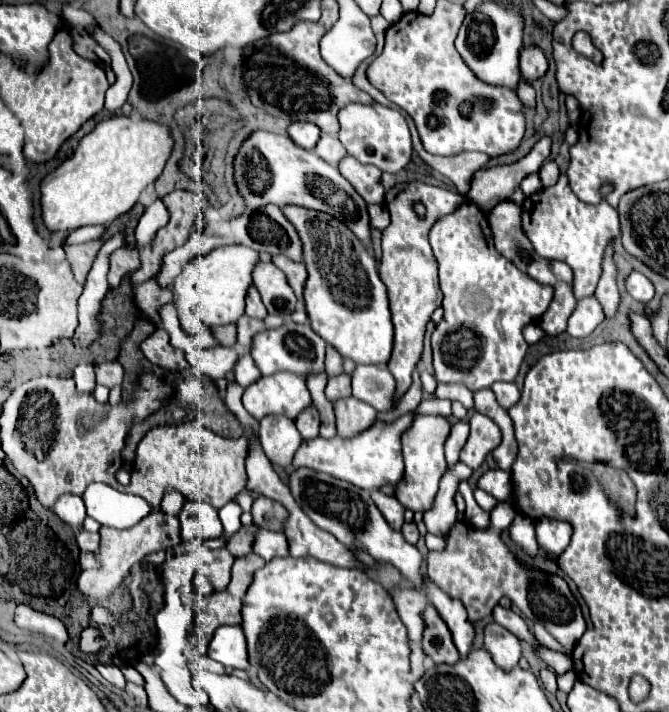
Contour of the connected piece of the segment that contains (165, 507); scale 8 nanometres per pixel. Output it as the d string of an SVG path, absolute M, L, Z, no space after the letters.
M168 492L168 494L164 496L162 504L160 504L162 512L166 512L166 514L174 514L174 516L180 512L182 506L184 506L184 498L182 498L182 494L178 494L178 492Z

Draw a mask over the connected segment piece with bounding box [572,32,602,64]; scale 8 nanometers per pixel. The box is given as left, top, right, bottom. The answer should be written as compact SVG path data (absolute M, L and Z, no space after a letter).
M576 32L574 38L572 38L572 46L574 46L574 50L578 54L586 56L588 60L594 60L596 64L602 62L602 52L592 44L592 40L590 40L590 36L586 32Z

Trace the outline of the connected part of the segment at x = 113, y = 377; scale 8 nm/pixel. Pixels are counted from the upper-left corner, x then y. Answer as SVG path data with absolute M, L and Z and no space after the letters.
M104 362L98 366L98 382L104 386L114 386L122 382L122 366L118 362Z

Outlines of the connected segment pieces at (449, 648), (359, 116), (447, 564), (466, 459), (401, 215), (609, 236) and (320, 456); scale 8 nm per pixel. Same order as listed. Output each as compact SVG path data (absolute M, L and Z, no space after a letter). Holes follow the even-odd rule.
M428 606L422 614L424 618L424 632L422 632L422 650L428 658L434 660L434 664L456 664L458 662L458 650L452 642L450 630L440 618L440 614Z
M348 104L338 112L340 142L346 152L362 164L374 164L382 172L398 172L412 158L410 130L404 116L398 110L380 104Z
M479 488L474 490L477 504L486 512L490 512L492 526L488 530L468 528L464 522L456 522L450 534L446 536L448 546L444 552L430 552L428 562L428 576L434 580L438 588L442 588L450 598L456 598L468 610L472 622L490 616L492 608L498 604L502 596L508 596L514 606L518 606L524 616L532 622L544 622L544 628L566 648L574 648L580 636L584 634L584 618L576 598L572 596L568 584L560 576L544 576L534 570L524 570L514 556L508 552L506 544L502 542L500 534L508 528L516 516L514 508L508 502L498 502Z
M474 412L468 418L470 436L460 452L460 460L470 468L478 468L484 458L502 442L502 430L487 416Z
M406 182L396 184L392 190L388 190L384 202L392 216L392 222L386 230L382 230L384 256L380 262L380 278L388 288L394 324L394 348L388 360L388 370L396 380L394 400L400 400L400 396L412 384L412 372L422 356L422 338L426 332L426 324L432 312L442 302L442 292L438 288L438 268L432 248L428 244L428 232L432 224L436 224L436 220L440 220L444 214L450 214L450 210L458 208L458 204L464 204L466 196L422 182ZM418 200L422 200L422 204L428 204L428 216L424 220L420 220L412 208L412 204Z
M562 174L554 186L542 188L529 196L528 205L524 201L522 209L523 229L533 243L536 254L572 266L576 300L594 294L602 276L602 256L606 252L606 244L620 236L616 208L610 208L606 202L594 206L578 200L568 186L566 174Z
M414 412L404 414L398 420L386 422L386 424L382 424L382 420L376 420L370 428L366 428L366 432L360 432L358 436L352 436L352 438L334 436L334 438L326 440L326 438L318 436L314 440L304 440L296 452L292 466L294 468L306 466L316 472L324 472L324 474L330 474L338 480L346 480L364 490L376 490L386 484L394 486L400 482L400 478L404 474L400 438L402 438L402 432L410 426L412 414Z

